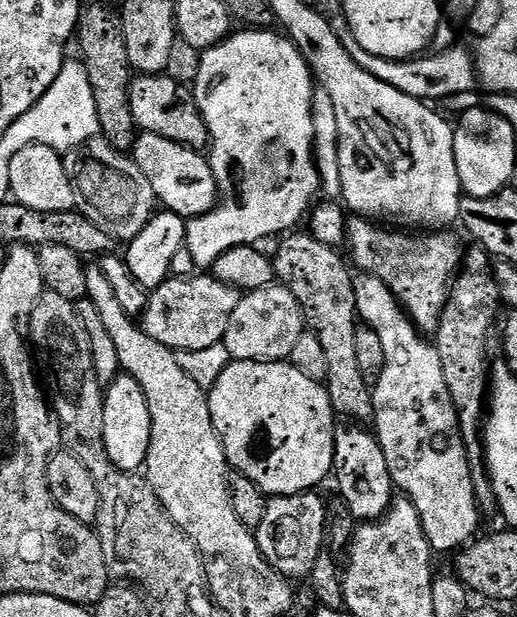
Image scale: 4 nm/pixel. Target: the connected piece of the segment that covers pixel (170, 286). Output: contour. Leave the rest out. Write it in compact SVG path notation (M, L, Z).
M213 274L174 276L167 278L159 288L150 292L150 301L140 317L140 323L148 335L156 338L156 342L164 342L164 346L177 351L205 350L225 341L228 322L232 322L232 310L236 310L236 306L242 298L243 293L224 282L220 282Z

